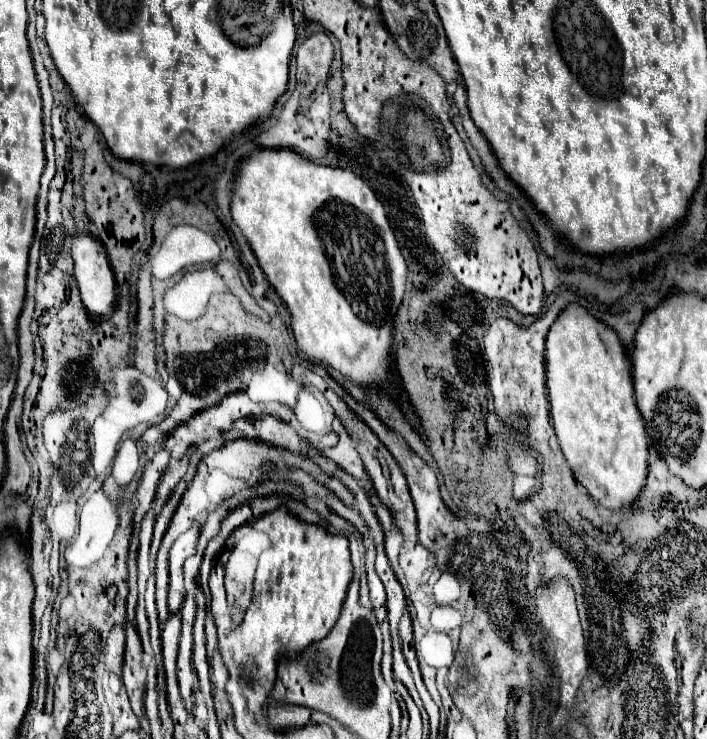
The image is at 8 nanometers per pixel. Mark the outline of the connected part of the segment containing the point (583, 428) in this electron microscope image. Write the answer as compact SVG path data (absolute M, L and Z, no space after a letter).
M568 304L546 336L546 390L558 444L586 492L606 508L632 504L648 474L648 434L634 396L632 366L618 334L580 304Z

